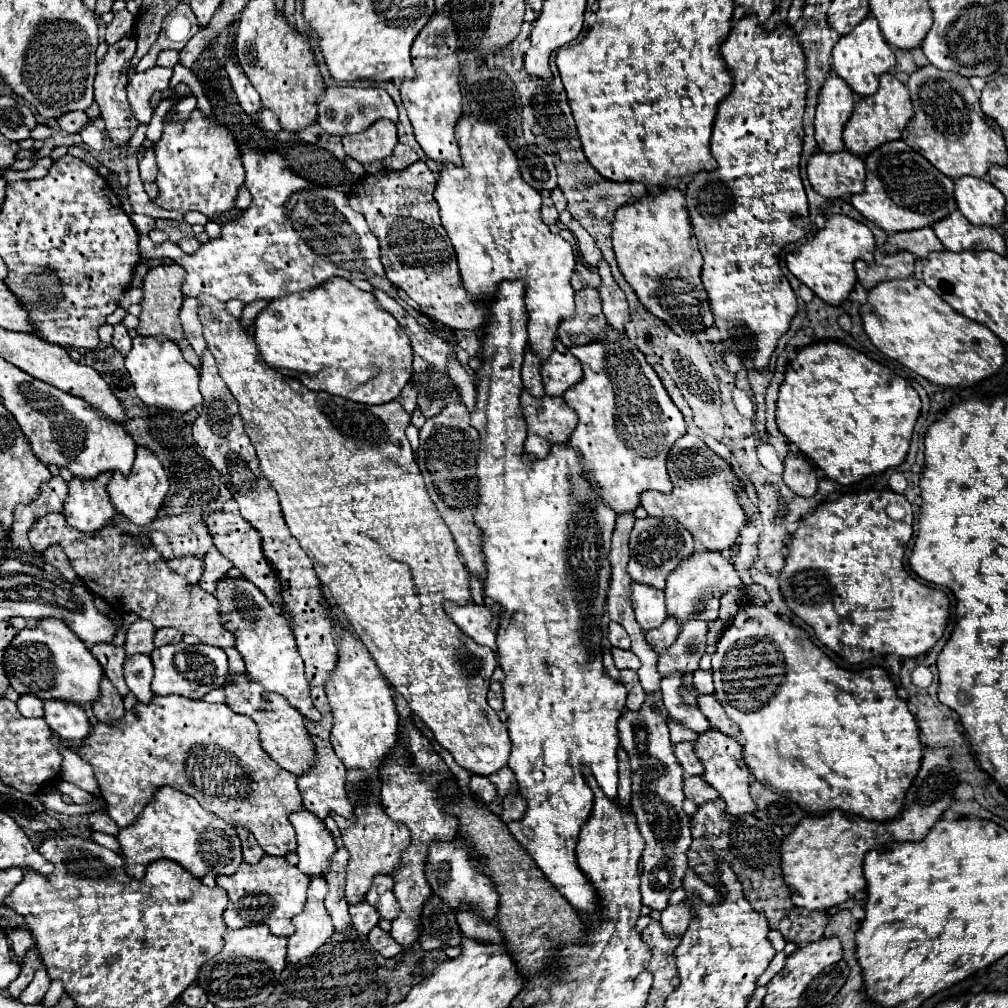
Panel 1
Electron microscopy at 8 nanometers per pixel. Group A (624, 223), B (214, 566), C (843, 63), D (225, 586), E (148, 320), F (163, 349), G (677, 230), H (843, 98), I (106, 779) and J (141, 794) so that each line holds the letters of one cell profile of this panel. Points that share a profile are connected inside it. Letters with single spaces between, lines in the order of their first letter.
A G
B
C
D
E
F
H
I J

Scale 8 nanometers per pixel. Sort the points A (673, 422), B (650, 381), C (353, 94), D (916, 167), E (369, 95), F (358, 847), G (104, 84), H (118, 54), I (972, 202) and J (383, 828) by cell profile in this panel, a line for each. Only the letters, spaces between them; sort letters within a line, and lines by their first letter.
A B
C E
D
F J
G H
I

